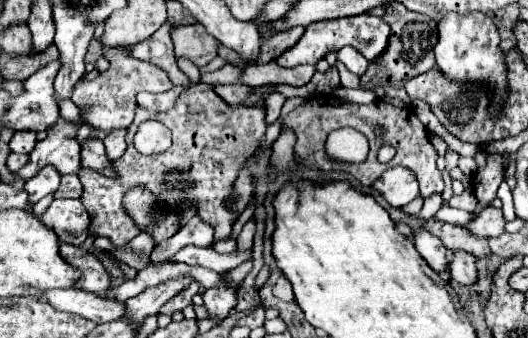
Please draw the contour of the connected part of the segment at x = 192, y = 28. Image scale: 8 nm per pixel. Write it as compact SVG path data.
M200 23L174 27L172 41L176 55L190 59L198 67L210 63L216 57L216 49L220 45L220 41L210 33L206 33L206 29Z

